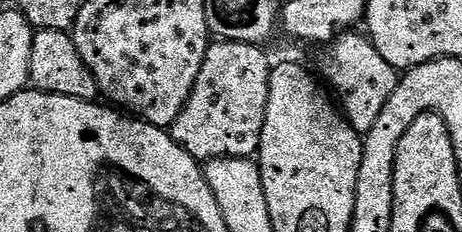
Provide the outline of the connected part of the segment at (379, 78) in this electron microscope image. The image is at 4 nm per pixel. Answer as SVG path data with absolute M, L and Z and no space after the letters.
M342 32L328 43L326 50L329 51L321 58L320 77L339 103L339 109L351 128L364 136L371 132L371 128L375 128L387 100L391 100L391 92L395 92L399 81L399 72L394 66L387 64L383 56L379 56L364 33L353 33L357 32Z

